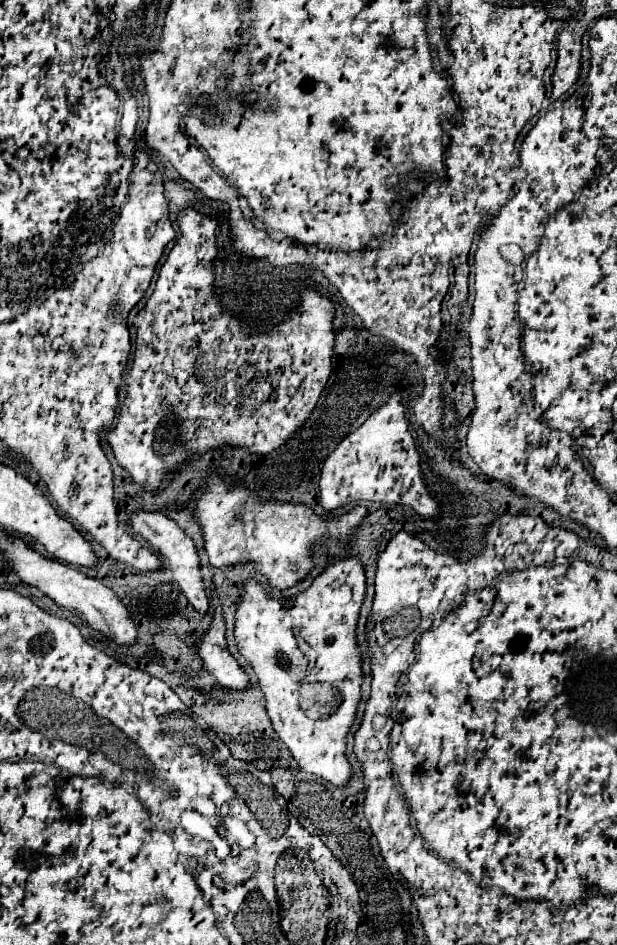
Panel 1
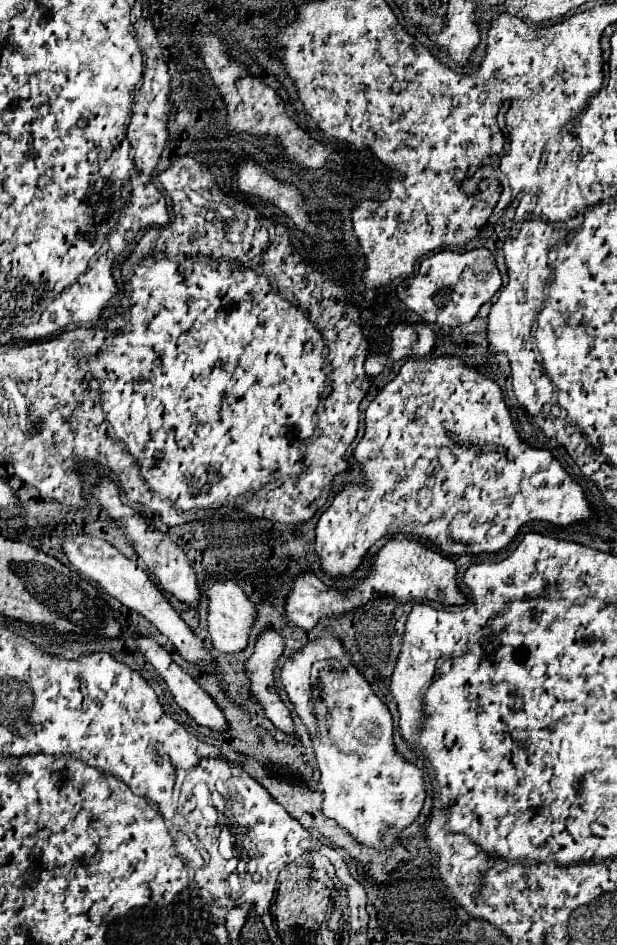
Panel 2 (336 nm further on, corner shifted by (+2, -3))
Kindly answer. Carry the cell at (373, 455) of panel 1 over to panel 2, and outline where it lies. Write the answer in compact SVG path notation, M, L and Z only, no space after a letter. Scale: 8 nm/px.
M438 357L434 361L414 361L408 359L400 373L380 389L380 393L376 395L376 399L370 403L370 407L366 409L366 429L364 429L364 437L362 441L356 445L352 457L356 459L356 463L362 467L366 481L360 485L344 485L342 491L338 491L338 495L334 497L332 505L320 515L318 525L316 525L316 553L320 555L320 565L326 573L330 575L350 575L362 561L364 553L382 537L382 535L396 535L396 533L412 533L420 539L428 539L430 543L434 543L442 553L446 555L462 555L462 553L496 553L500 549L504 549L516 535L516 531L520 529L520 525L532 521L532 519L542 519L542 521L550 521L558 527L566 527L574 521L582 521L582 519L590 519L594 513L584 497L582 487L572 481L572 477L562 469L562 465L552 457L550 451L546 449L532 449L528 445L524 445L518 439L518 433L512 425L512 417L510 411L502 399L502 391L500 387L492 381L486 379L484 375L480 375L474 369L464 367L458 359L454 357Z

